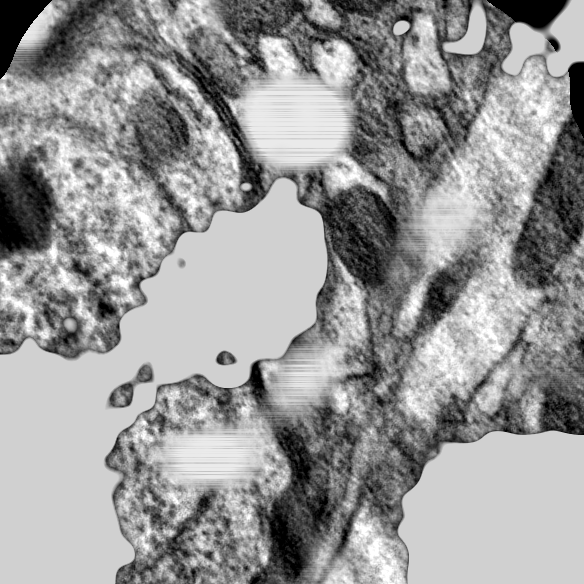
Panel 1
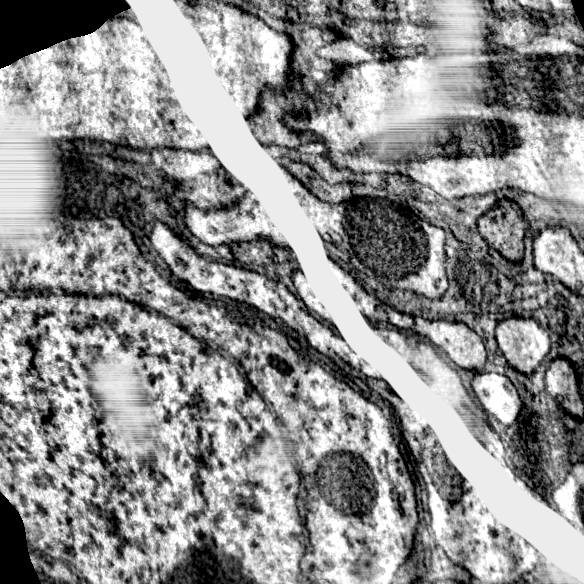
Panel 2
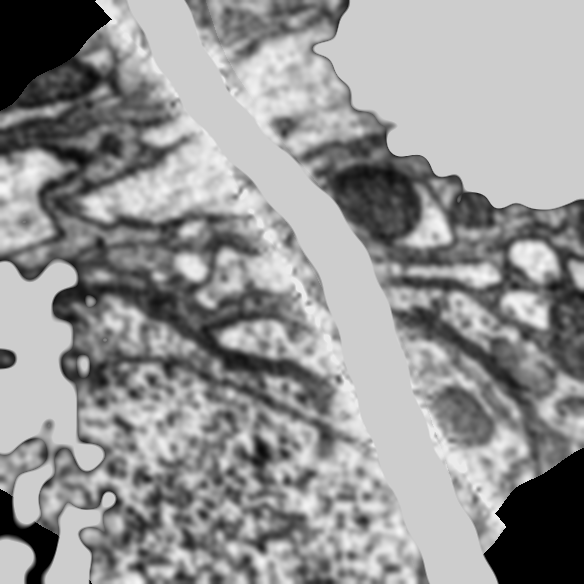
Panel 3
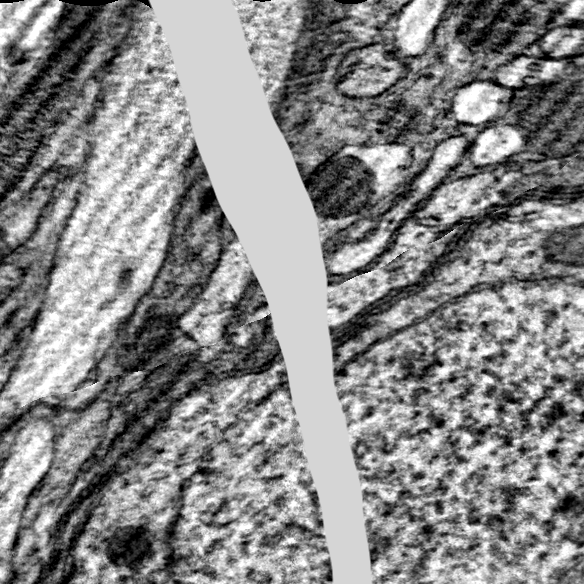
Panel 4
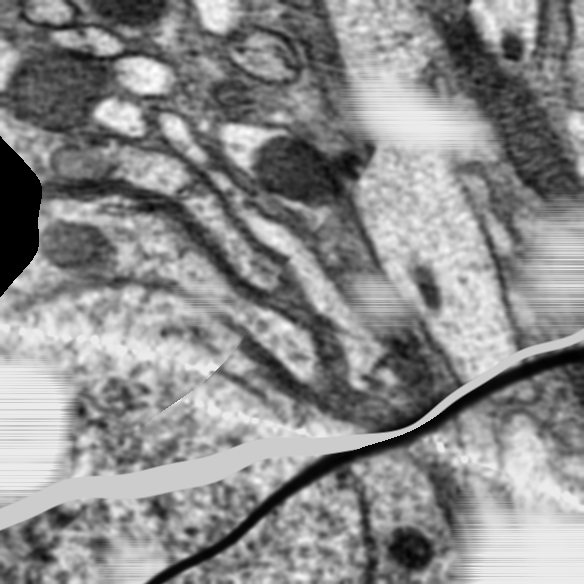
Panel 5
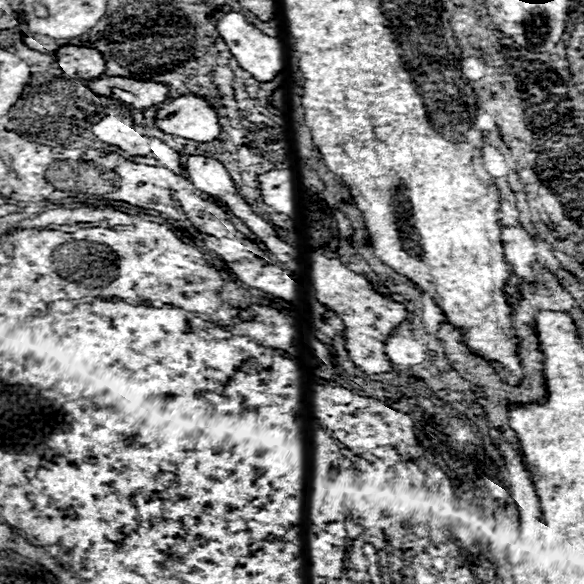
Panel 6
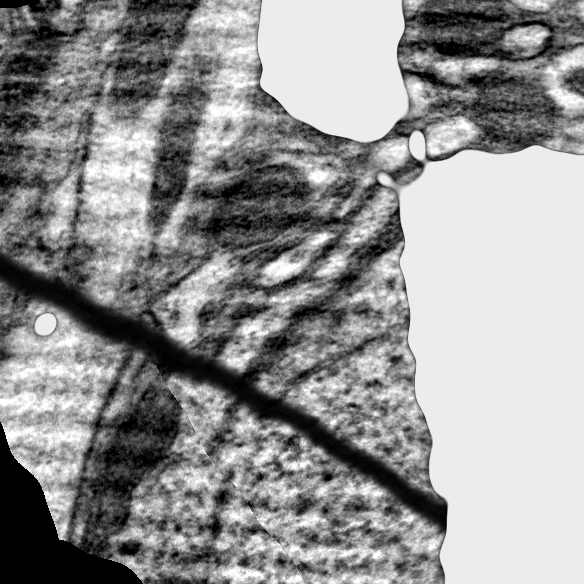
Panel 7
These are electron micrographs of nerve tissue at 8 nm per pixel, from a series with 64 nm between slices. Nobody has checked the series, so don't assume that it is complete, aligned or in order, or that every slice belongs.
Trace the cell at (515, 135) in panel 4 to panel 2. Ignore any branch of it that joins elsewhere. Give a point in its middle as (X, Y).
(496, 394)

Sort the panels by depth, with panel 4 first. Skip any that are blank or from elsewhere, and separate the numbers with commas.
4, 5, 3, 6, 1, 7, 2

